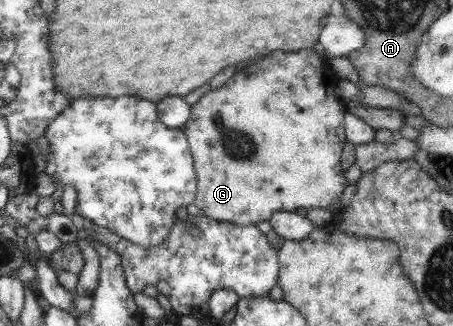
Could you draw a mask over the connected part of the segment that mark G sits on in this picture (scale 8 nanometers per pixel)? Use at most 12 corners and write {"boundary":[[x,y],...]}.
{"boundary":[[264,55],[189,105],[194,205],[340,212],[339,77]]}

